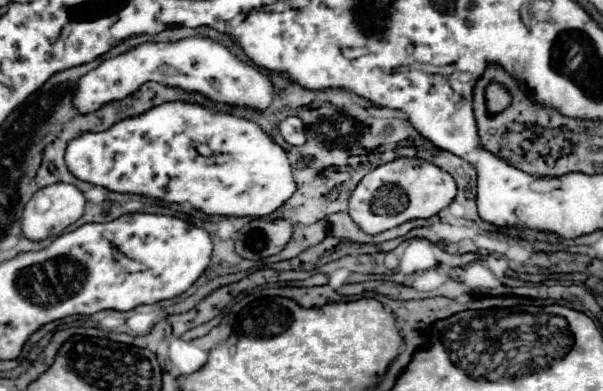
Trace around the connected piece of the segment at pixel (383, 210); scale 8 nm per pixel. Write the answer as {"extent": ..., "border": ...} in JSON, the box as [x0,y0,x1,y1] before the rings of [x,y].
{"extent":[349,157,457,235],"border":[[[401,157],[367,173],[349,199],[349,215],[363,233],[377,235],[413,219],[429,219],[443,211],[455,197],[457,187],[449,173],[421,159]]]}

